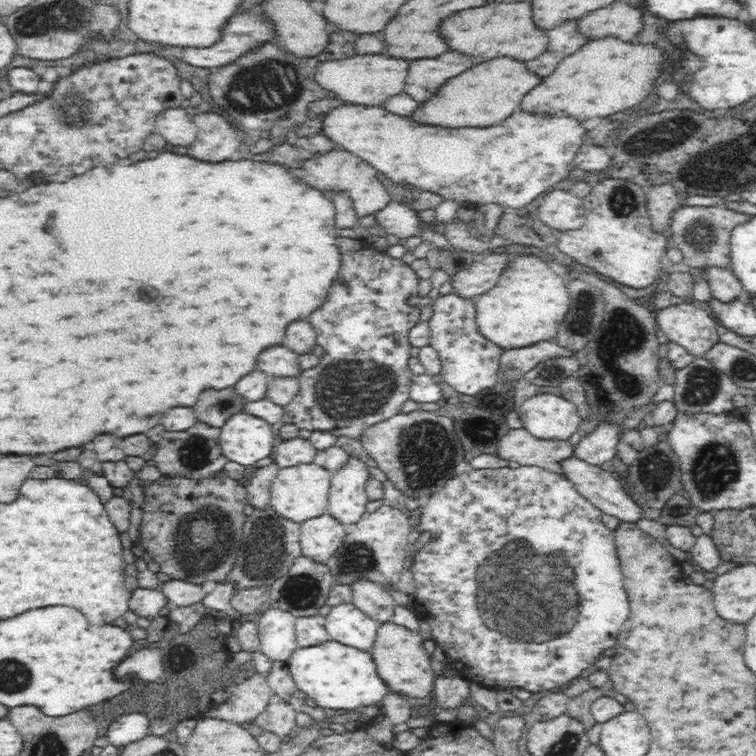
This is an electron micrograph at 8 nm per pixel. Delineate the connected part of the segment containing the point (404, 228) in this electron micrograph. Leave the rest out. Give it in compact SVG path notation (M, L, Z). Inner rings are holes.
M391 200L375 215L376 226L382 228L386 234L390 233L398 238L418 236L419 222L417 212L405 203Z

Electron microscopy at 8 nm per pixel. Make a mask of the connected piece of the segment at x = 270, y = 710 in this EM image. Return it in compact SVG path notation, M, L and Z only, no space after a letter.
M273 697L252 723L259 726L262 731L272 732L286 739L297 728L297 712L290 703Z

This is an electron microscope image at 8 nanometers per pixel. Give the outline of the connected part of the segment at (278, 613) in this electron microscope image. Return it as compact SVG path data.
M268 607L256 623L260 651L273 661L286 662L299 647L295 631L296 617L291 612Z

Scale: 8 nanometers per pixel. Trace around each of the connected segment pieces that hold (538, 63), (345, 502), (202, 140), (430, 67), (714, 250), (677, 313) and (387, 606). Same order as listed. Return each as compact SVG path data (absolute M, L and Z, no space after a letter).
M578 21L564 22L552 30L545 31L548 39L546 50L538 58L525 62L523 65L526 70L540 78L548 76L563 58L584 46L588 40L578 34L577 23Z
M358 454L347 456L346 465L333 471L327 512L346 526L354 524L366 513L369 503L366 484L375 478L373 468L358 458Z
M200 112L193 116L197 137L190 146L190 157L204 162L234 160L240 148L237 130L223 116Z
M450 50L434 58L409 61L404 93L416 102L424 102L449 78L476 64L474 58Z
M687 206L678 208L672 218L668 229L671 245L679 249L684 262L690 268L702 270L708 265L720 265L720 267L730 266L728 259L730 247L731 230L737 224L750 219L747 214L730 210L725 206Z
M684 302L658 309L654 315L668 340L683 346L694 357L703 357L720 342L716 322L699 306Z
M364 578L354 579L348 585L352 593L351 602L356 608L380 623L390 621L395 604L389 587Z

